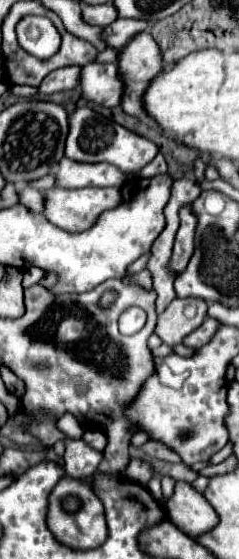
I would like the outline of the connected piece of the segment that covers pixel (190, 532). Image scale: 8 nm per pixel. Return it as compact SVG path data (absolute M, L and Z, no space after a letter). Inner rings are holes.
M189 482L175 484L175 492L169 498L167 508L169 518L191 538L199 538L201 534L213 530L219 524L213 506Z

